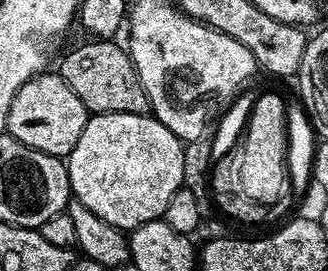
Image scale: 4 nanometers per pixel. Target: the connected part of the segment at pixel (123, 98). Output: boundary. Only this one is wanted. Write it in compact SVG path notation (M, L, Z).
M85 41L74 51L65 55L59 74L67 85L71 85L71 93L83 101L85 110L102 115L103 113L135 113L146 114L150 110L149 98L139 81L139 73L135 69L133 59L128 50L117 41Z

